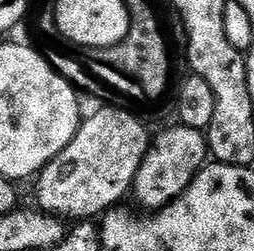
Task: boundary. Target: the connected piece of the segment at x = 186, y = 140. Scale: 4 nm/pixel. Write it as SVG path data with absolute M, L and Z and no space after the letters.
M178 122L172 124L172 128L163 128L150 137L147 153L135 175L133 197L147 210L158 210L179 196L209 160L207 138L200 129Z

